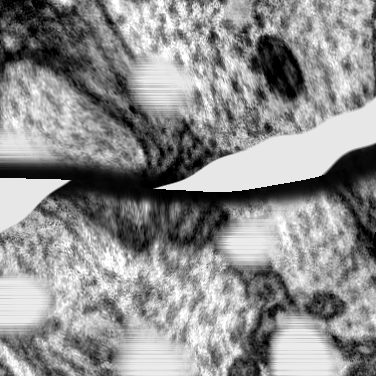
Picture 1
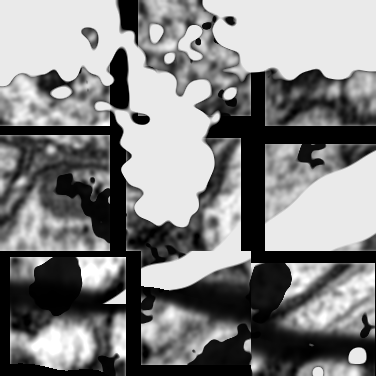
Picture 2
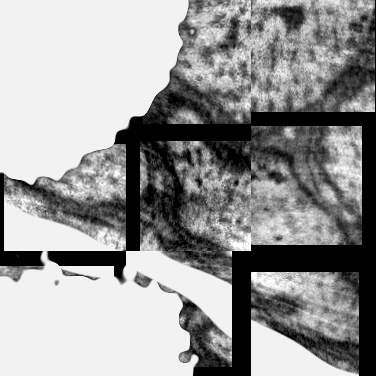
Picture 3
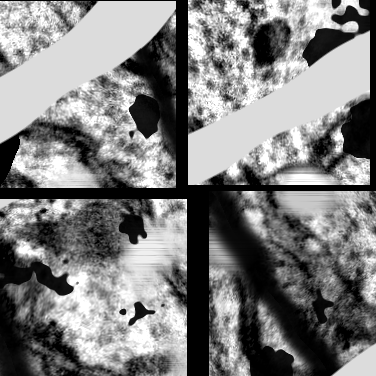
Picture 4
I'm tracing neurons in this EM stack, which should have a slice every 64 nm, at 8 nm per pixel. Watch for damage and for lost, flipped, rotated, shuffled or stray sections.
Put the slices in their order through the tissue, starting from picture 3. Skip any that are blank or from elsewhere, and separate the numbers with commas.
3, 1, 2, 4

